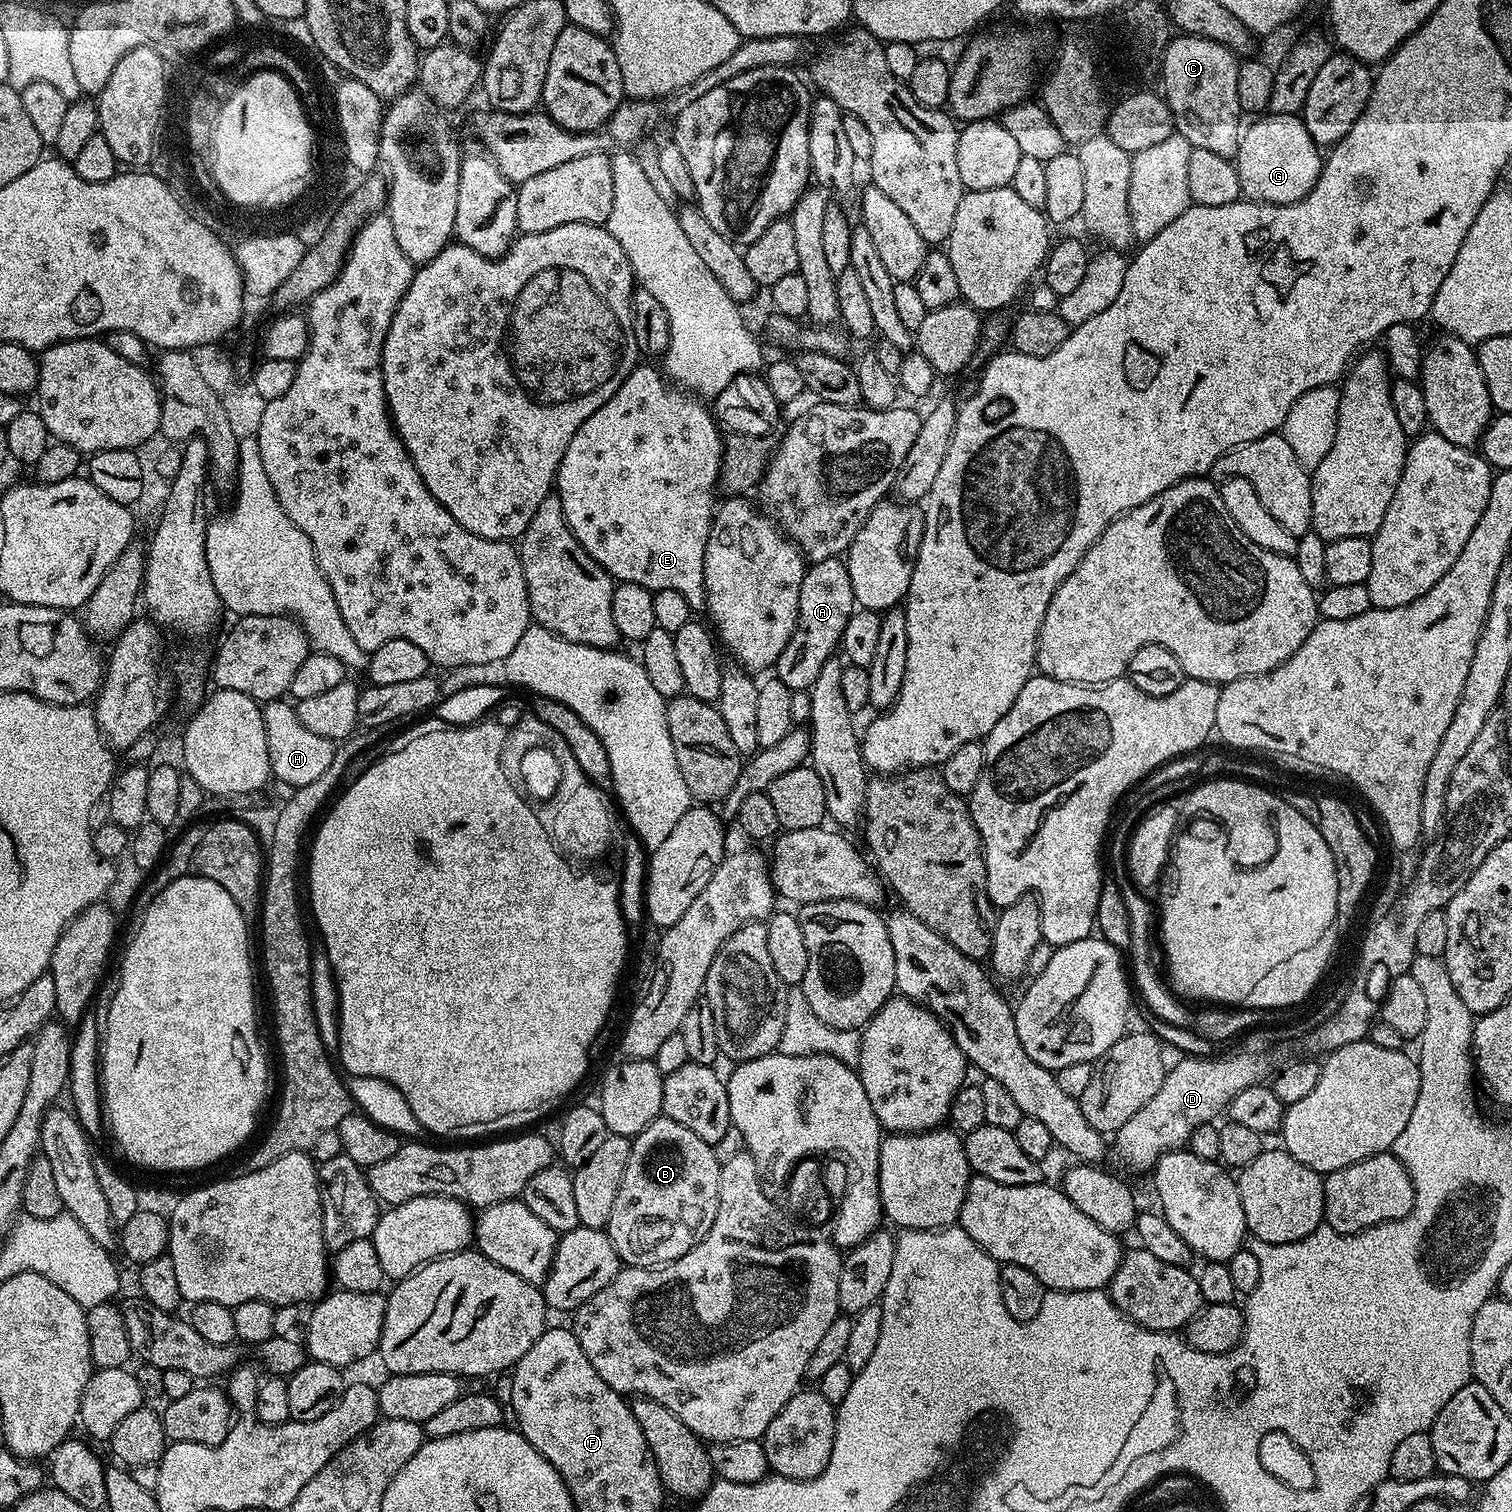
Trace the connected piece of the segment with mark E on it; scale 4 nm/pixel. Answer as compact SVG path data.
M641 363L624 379L622 386L618 386L616 393L601 408L594 410L594 414L590 414L590 418L586 418L586 422L582 422L578 434L574 434L574 438L570 438L570 446L566 446L566 454L562 454L562 462L556 471L554 492L560 497L565 522L568 523L574 538L584 547L586 554L594 562L605 568L614 581L637 584L643 588L649 588L653 593L658 590L678 590L678 594L682 594L682 598L686 598L686 602L692 609L700 610L706 604L704 595L706 542L712 529L714 509L718 504L718 499L716 500L715 494L712 493L712 487L717 487L720 478L724 440L713 413L709 409L708 412L704 409L705 401L703 399L673 386L667 375L657 365L657 369L652 365L655 363L644 363Z

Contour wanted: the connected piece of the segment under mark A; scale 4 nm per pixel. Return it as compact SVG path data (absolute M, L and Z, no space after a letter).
M843 559L817 560L805 571L802 590L798 594L798 618L786 650L776 659L775 679L791 688L793 693L805 692L811 688L814 678L826 666L828 660L837 655L840 639L846 630L846 622L857 607L854 590L850 586L848 565Z

